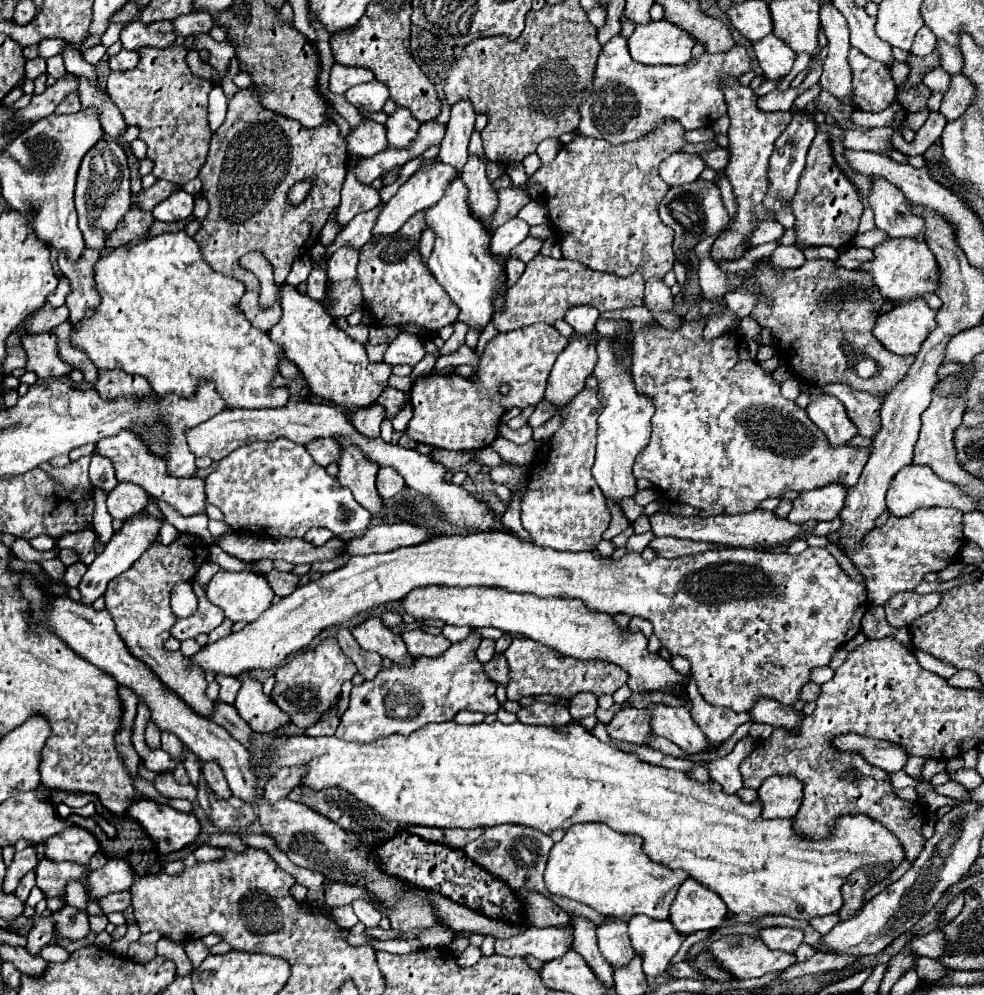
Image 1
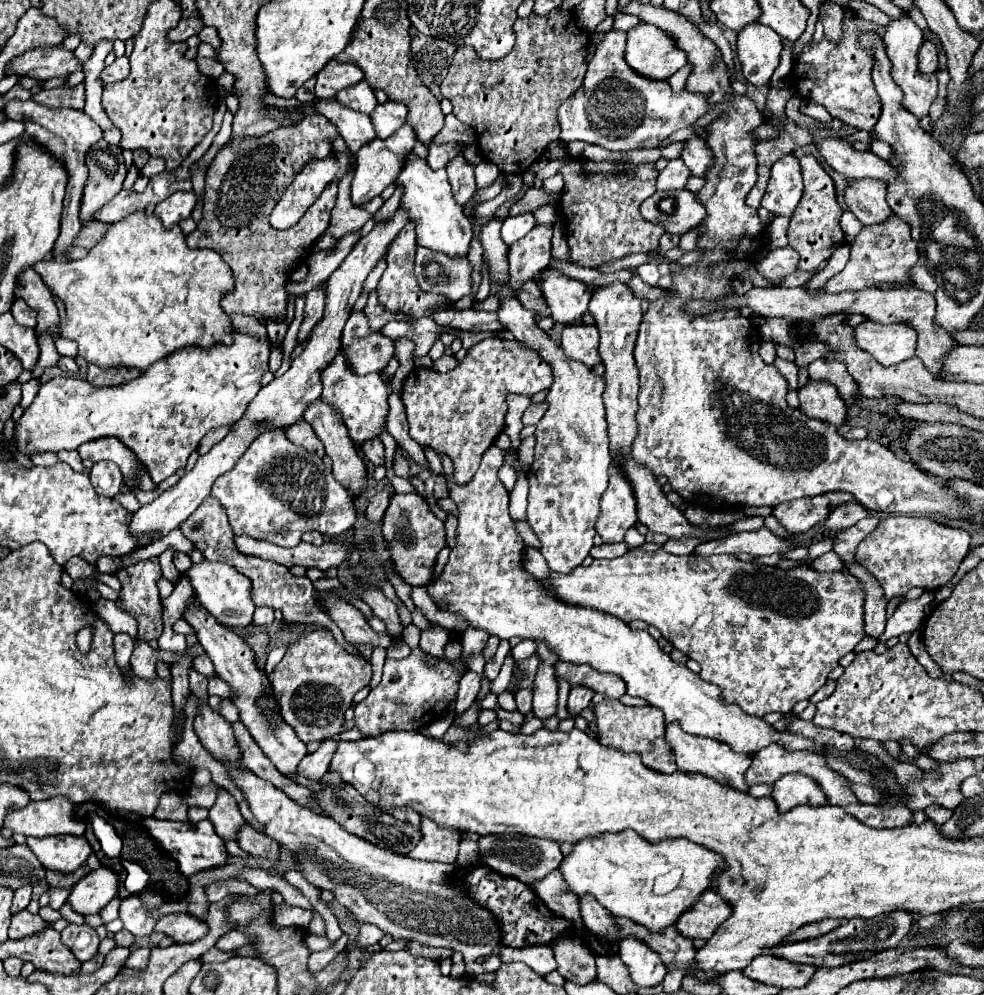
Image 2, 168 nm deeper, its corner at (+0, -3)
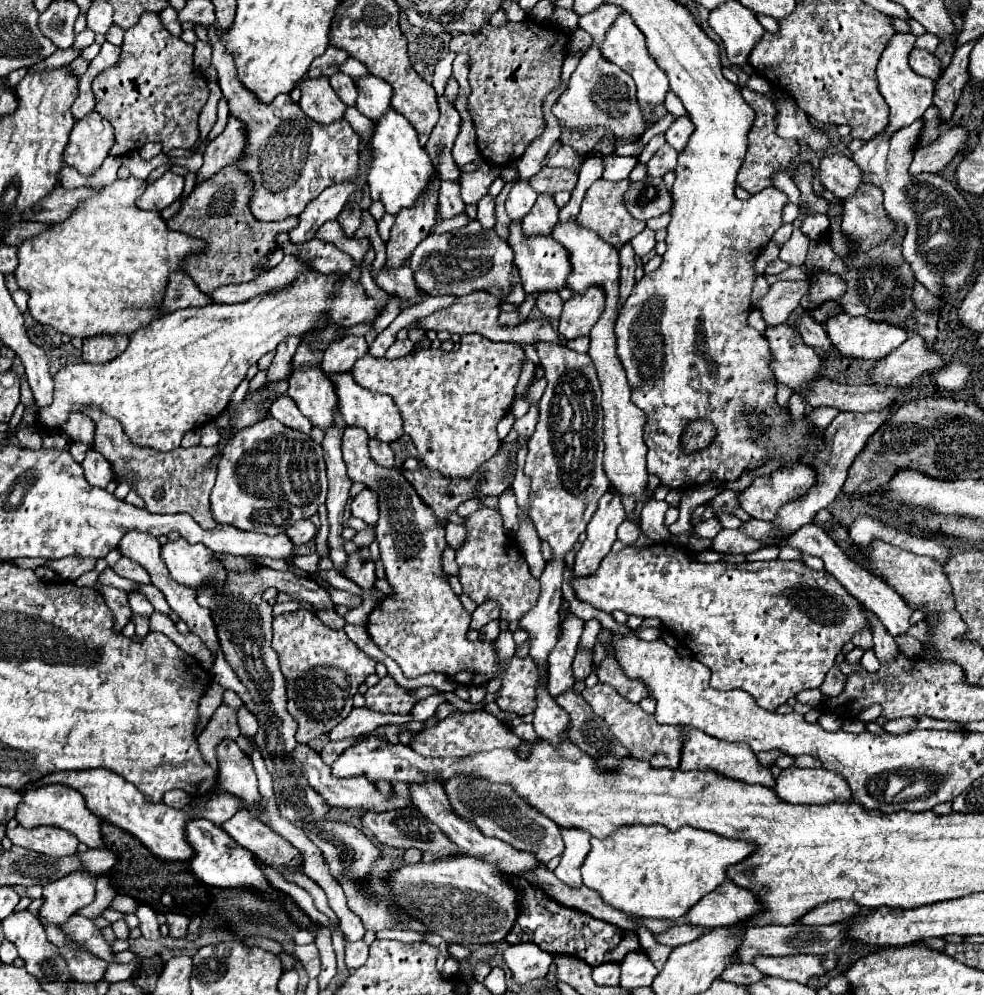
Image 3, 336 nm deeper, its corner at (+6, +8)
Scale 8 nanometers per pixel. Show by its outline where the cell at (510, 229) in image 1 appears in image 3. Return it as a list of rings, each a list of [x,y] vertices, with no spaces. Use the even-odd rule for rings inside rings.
[[[518,181],[506,199],[506,213],[510,221],[520,221],[532,209],[532,205],[536,203],[536,197],[538,195],[534,193],[534,189],[530,189],[526,181]]]

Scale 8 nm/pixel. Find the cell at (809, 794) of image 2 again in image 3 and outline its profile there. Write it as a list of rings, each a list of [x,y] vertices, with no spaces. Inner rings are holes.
[[[786,767],[776,779],[776,795],[788,803],[828,803],[828,801],[850,801],[850,787],[846,781],[826,769],[804,769]]]

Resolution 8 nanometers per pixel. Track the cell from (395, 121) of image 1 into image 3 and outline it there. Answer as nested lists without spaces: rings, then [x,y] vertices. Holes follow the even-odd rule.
[[[368,75],[364,79],[354,79],[354,81],[358,85],[356,109],[368,119],[378,121],[390,109],[392,87],[374,75]]]

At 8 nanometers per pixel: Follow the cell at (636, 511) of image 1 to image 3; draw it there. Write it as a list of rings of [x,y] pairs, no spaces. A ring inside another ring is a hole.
[[[626,519],[617,529],[617,539],[626,545],[634,544],[639,537],[640,528],[634,523]]]

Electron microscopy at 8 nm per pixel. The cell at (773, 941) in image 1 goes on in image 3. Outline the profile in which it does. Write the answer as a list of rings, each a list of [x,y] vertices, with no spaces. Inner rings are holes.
[[[834,901],[834,903],[822,903],[808,911],[800,921],[806,925],[832,925],[842,923],[852,915],[858,915],[862,909],[854,905],[852,901]]]

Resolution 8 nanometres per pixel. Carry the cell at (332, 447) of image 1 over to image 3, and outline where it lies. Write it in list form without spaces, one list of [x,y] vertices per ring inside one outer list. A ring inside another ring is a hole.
[[[280,397],[272,407],[270,407],[270,415],[278,421],[282,421],[286,427],[290,429],[298,429],[306,435],[310,435],[312,431],[312,423],[296,409],[296,403],[290,397]]]

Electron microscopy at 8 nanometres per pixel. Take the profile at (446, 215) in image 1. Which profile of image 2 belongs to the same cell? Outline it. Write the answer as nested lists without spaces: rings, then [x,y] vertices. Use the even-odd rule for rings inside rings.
[[[410,152],[394,184],[402,188],[400,208],[404,208],[408,212],[408,218],[416,222],[416,234],[420,246],[426,246],[434,252],[444,252],[448,256],[468,254],[472,240],[472,222],[462,214],[462,208],[454,202],[448,174],[444,168],[430,170],[424,158],[418,158],[414,152]]]

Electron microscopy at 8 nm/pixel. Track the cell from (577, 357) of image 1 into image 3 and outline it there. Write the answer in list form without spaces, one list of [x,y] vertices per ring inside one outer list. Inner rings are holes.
[[[590,289],[590,293],[578,295],[574,293],[570,301],[564,303],[560,321],[558,321],[558,333],[570,341],[578,337],[588,337],[590,329],[594,327],[594,321],[598,321],[602,313],[602,289]]]

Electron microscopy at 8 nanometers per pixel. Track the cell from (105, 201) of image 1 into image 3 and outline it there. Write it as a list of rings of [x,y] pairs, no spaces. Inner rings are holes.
[[[90,113],[90,117],[76,121],[70,133],[64,163],[76,167],[80,175],[90,177],[102,167],[104,159],[110,155],[112,145],[114,145],[112,125],[98,113]]]

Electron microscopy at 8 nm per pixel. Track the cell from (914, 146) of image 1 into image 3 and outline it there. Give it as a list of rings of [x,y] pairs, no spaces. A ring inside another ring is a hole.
[[[925,33],[922,36],[918,37],[916,43],[914,44],[914,48],[926,49],[929,52],[934,53],[938,44],[939,39],[936,36],[930,33]]]

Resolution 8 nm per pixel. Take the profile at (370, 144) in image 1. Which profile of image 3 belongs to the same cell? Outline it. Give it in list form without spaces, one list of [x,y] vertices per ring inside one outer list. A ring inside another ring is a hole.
[[[326,77],[318,79],[304,79],[302,83],[302,97],[300,97],[300,109],[314,119],[316,123],[332,123],[344,119],[346,105],[342,99],[334,93]]]

